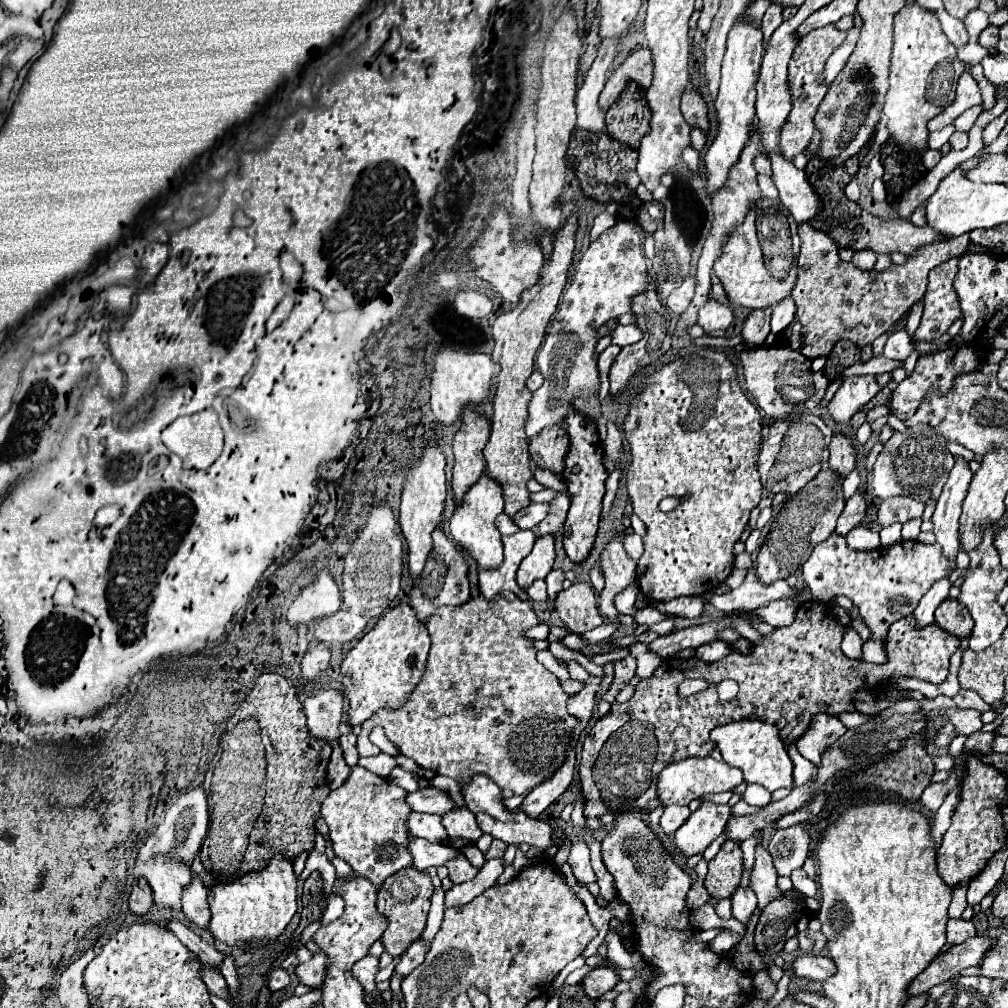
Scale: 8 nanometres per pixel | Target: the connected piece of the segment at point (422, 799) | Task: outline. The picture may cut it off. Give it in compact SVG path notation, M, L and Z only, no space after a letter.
M434 786L420 788L418 792L408 794L406 800L416 812L428 812L428 814L440 814L440 816L444 816L456 808L456 802L452 800L452 796Z

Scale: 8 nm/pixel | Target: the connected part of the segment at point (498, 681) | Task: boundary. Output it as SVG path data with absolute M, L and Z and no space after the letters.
M500 592L490 602L478 596L458 608L440 608L426 622L432 646L422 680L402 708L380 710L380 714L374 714L362 724L362 732L356 742L358 754L380 754L380 748L374 746L368 736L376 726L382 726L386 738L404 756L414 758L422 768L436 770L454 780L464 776L468 778L472 772L484 772L500 788L510 792L530 792L548 780L564 764L578 720L566 710L570 694L566 694L560 680L536 660L538 650L534 648L534 640L524 636L524 632L534 626L538 626L538 618L532 602L520 600L514 592Z

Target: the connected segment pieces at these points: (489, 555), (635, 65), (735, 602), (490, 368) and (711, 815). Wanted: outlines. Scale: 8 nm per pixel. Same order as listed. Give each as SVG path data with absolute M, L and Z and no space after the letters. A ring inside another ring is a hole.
M482 474L482 478L464 494L462 508L456 508L456 512L450 520L450 532L456 540L456 544L460 544L470 554L470 558L476 562L478 572L482 568L498 568L498 564L502 564L502 540L500 540L500 532L494 524L496 516L502 512L504 512L502 488L498 486L498 482L494 484L492 478Z
M642 48L632 52L620 66L618 70L610 76L606 82L602 94L600 94L600 106L610 108L612 102L618 100L620 92L626 88L628 82L636 82L640 88L648 88L652 80L652 58L650 50Z
M748 570L748 576L740 588L732 590L728 594L712 594L708 602L726 614L732 614L734 610L750 612L750 608L760 608L774 600L788 600L788 598L798 600L798 592L800 590L790 586L786 580L776 580L768 586L758 584L754 570ZM744 608L748 608L748 610L744 610Z
M442 350L436 354L436 366L432 376L432 412L438 424L452 426L464 412L468 404L482 404L490 394L490 382L500 372L500 366L492 362L486 354L466 354L456 350Z
M702 802L702 806L690 814L690 818L676 830L676 848L686 856L702 854L724 830L730 818L730 806Z

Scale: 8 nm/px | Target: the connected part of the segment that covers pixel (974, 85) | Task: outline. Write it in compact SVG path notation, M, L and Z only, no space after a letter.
M966 70L966 72L962 72L962 76L958 80L958 88L956 88L954 102L938 118L932 118L928 122L928 130L934 132L934 130L944 128L946 124L952 124L956 116L960 116L964 110L972 108L974 104L982 104L980 88L978 88L978 82L972 78L972 74Z

